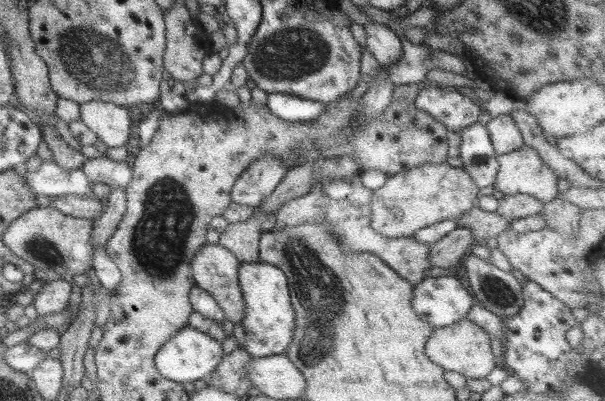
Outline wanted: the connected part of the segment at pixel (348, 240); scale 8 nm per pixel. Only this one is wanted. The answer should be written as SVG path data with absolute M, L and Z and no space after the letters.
M360 176L351 179L326 179L316 183L307 195L290 199L279 206L275 218L274 229L282 227L297 227L303 223L333 223L336 235L342 249L349 256L355 253L372 253L389 266L395 274L409 284L420 283L425 278L425 271L432 267L429 261L430 245L418 242L411 237L385 237L377 233L371 226L371 196L373 190L367 189L360 182Z

